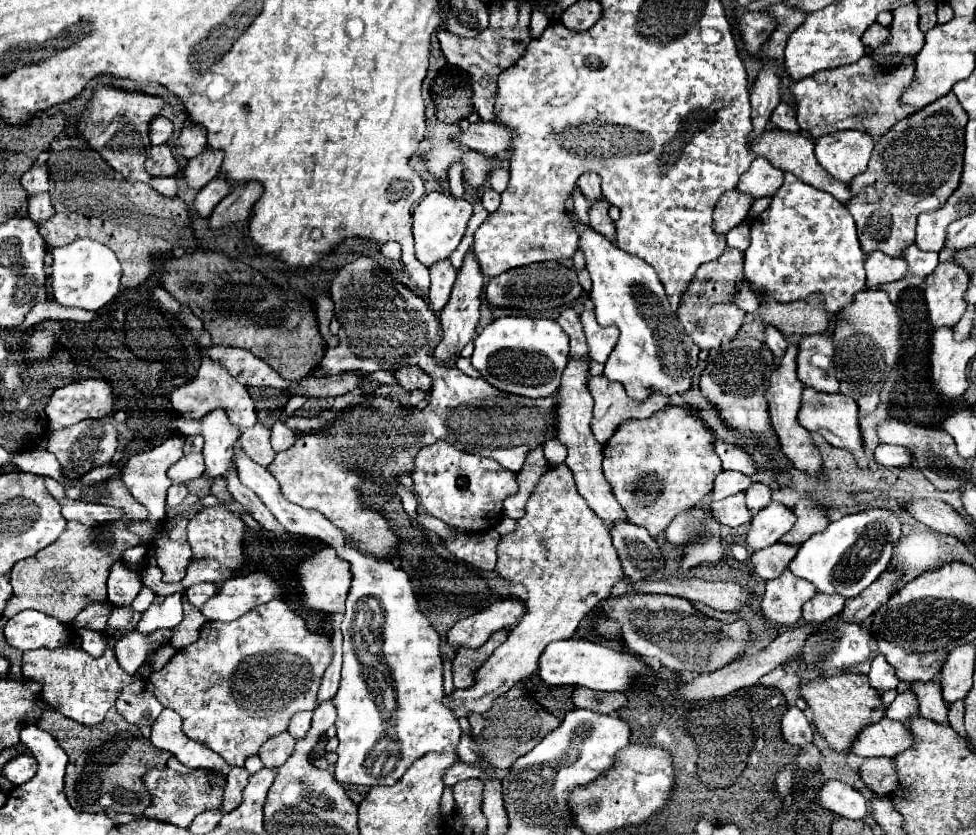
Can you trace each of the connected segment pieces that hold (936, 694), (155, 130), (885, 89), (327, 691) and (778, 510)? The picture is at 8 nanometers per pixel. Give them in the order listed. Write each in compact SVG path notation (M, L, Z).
M921 682L921 684L911 684L911 688L919 698L919 714L927 720L947 724L949 706L945 704L945 700L941 696L941 684L939 682Z
M157 116L149 126L149 136L151 144L165 144L173 136L173 122L163 116Z
M863 56L859 62L849 66L815 72L813 76L807 76L789 86L797 102L797 124L813 138L853 128L867 132L877 140L891 126L895 126L899 120L913 112L899 104L901 92L905 90L905 86L909 86L911 78L913 64L899 66L891 70L891 74L885 74L869 56Z
M333 614L333 640L335 640L335 654L333 654L333 662L331 666L325 670L319 692L317 692L317 706L321 706L325 700L331 700L337 692L339 686L339 670L341 670L341 624L343 614Z
M771 502L763 510L759 510L755 514L755 518L751 520L747 544L753 550L773 546L775 542L779 542L787 534L787 530L791 530L791 526L795 522L797 522L797 516L791 508L787 508L779 502Z

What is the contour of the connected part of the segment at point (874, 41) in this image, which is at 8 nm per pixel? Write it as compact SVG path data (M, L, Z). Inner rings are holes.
M871 24L867 30L865 30L865 34L863 34L863 38L861 38L861 42L867 46L867 48L877 48L881 42L885 42L889 38L889 30L885 28L885 26L881 26L881 24Z

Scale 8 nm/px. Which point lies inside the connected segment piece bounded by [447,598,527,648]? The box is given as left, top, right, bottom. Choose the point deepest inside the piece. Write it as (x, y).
(474, 631)

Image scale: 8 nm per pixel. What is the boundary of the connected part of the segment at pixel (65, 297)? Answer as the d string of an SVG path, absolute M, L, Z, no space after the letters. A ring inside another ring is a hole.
M81 238L63 248L51 248L51 254L53 254L53 264L47 268L47 274L51 276L53 298L61 306L99 310L117 296L121 266L117 256L105 244Z

